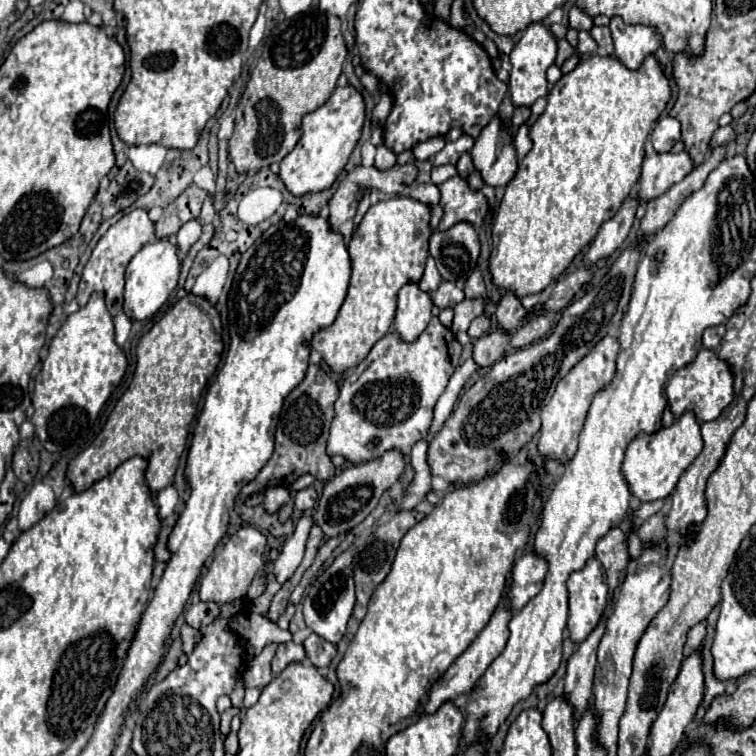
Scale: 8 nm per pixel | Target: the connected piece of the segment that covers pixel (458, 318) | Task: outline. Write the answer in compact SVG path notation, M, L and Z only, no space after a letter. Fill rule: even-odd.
M464 299L454 307L454 321L452 331L466 331L472 319L480 317L484 313L484 301L480 299Z

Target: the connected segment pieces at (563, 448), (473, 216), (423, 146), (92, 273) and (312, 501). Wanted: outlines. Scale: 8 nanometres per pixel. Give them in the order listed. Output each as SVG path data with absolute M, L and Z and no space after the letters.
M606 335L600 343L596 343L586 357L582 357L570 373L560 379L556 385L556 391L550 399L550 403L542 409L542 433L538 449L544 457L556 457L562 463L570 461L578 449L578 437L580 429L584 427L588 405L592 403L592 397L612 379L612 373L616 371L616 353L620 353L620 345L616 337Z
M458 175L444 181L440 187L442 199L440 205L444 207L444 217L438 225L440 231L448 231L452 225L466 221L474 227L480 227L486 213L488 213L488 199L480 191L472 191L464 179Z
M438 135L438 137L430 137L430 139L424 141L424 143L418 143L418 145L412 149L412 153L414 153L414 157L416 157L418 161L424 161L424 159L434 157L444 145L446 145L446 137Z
M134 209L132 213L126 213L116 225L112 225L106 231L106 235L98 241L98 245L92 251L92 257L88 259L88 263L84 267L80 289L76 295L78 305L84 307L88 297L94 291L102 291L106 295L108 311L112 313L112 317L116 317L122 311L122 303L124 303L124 271L126 271L130 259L152 239L154 239L154 223L148 219L148 213L144 209Z
M306 487L306 489L302 489L302 491L296 493L296 497L294 497L294 507L296 507L298 511L312 511L314 505L316 505L316 501L318 501L316 489L314 489L314 487Z

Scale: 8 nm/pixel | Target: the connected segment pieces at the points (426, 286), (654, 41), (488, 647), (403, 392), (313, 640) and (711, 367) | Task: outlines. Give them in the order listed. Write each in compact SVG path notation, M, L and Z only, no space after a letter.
M428 257L426 271L424 271L424 277L420 281L420 289L424 289L426 293L434 293L440 287L440 283L442 283L442 277L440 277L440 273L434 267L434 259Z
M612 17L610 23L616 59L624 63L630 71L642 67L648 55L656 55L662 47L662 35L648 25L628 25L620 17Z
M502 599L500 605L496 607L492 619L488 621L488 625L482 629L482 633L474 639L474 643L450 665L450 669L432 685L430 689L430 697L424 705L424 715L426 713L436 713L446 701L454 701L460 695L466 695L474 689L474 685L478 683L478 679L484 675L484 669L488 669L488 665L492 663L492 657L496 657L496 653L500 653L500 649L504 649L504 641L508 641L508 621L510 621L512 613L506 609L506 601Z
M432 317L426 331L416 343L402 343L394 333L386 333L372 347L366 361L350 377L346 377L340 387L340 397L336 399L336 415L328 437L328 453L342 455L350 463L362 463L370 461L372 457L382 457L384 451L394 447L402 449L404 453L410 453L412 445L426 435L432 421L434 405L444 393L450 375L460 365L460 355L460 343L456 341L454 333L438 321L438 317Z
M314 633L304 641L304 651L306 651L306 657L312 661L312 665L318 669L328 667L330 661L336 657L336 645L324 641Z
M700 349L694 363L690 363L684 369L674 373L672 381L668 383L666 395L668 395L668 409L672 411L672 415L676 419L682 417L684 413L694 413L694 417L700 423L714 421L720 417L722 409L726 409L730 405L730 401L734 399L730 369L724 361L718 359L718 355L714 351Z

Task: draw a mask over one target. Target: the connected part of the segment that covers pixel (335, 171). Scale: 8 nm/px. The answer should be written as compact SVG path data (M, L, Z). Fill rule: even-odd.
M352 85L336 87L332 97L316 111L308 113L302 121L302 135L294 151L280 163L280 179L292 195L316 193L332 187L336 177L344 171L350 153L354 151L366 119L366 103L360 91Z

